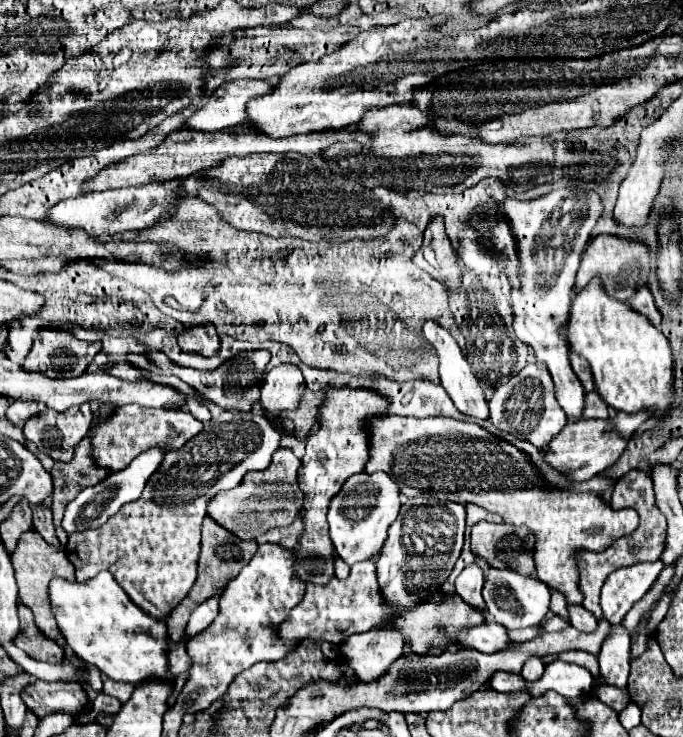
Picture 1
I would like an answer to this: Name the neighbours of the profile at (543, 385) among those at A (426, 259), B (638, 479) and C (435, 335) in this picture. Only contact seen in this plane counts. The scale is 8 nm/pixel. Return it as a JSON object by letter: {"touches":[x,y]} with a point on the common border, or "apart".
{"A":"apart","B":"apart","C":{"touches":[488,407]}}

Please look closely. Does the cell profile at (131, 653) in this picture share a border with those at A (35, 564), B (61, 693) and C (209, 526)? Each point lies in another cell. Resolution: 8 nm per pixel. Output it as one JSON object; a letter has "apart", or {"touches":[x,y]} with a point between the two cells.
{"A":{"touches":[58,626]},"B":"apart","C":{"touches":[167,630]}}

